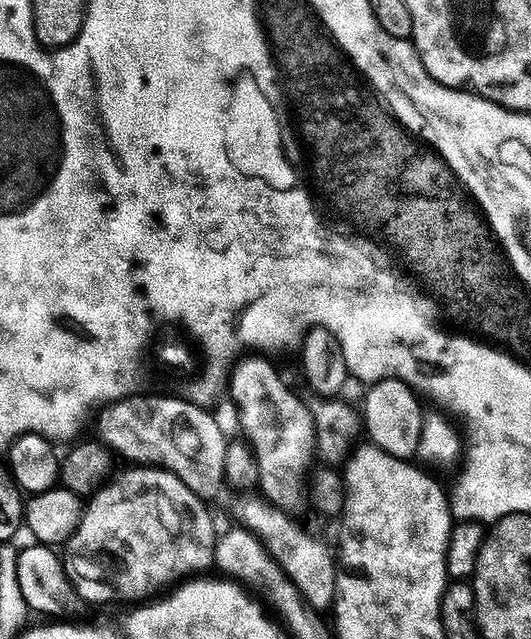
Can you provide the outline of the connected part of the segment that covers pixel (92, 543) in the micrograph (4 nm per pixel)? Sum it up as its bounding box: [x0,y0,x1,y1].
[62,468,218,602]

